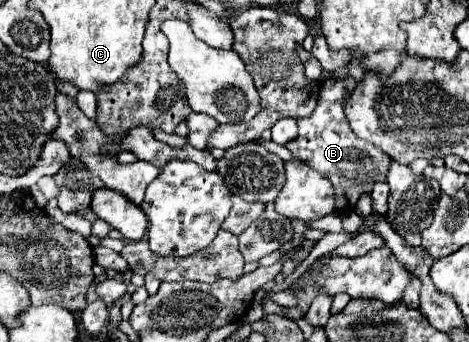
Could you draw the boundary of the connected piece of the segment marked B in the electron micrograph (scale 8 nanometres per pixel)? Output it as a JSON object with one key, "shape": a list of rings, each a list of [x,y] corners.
{"shape":[[[352,78],[324,80],[320,88],[320,98],[316,104],[316,110],[308,118],[298,118],[298,136],[286,144],[286,148],[292,152],[294,158],[302,158],[308,162],[314,170],[326,174],[326,178],[336,188],[336,210],[340,212],[352,212],[356,202],[362,196],[368,196],[372,192],[372,186],[376,182],[384,182],[390,166],[390,156],[378,150],[374,144],[360,140],[344,116],[344,96],[350,88],[350,84],[356,84]]]}

